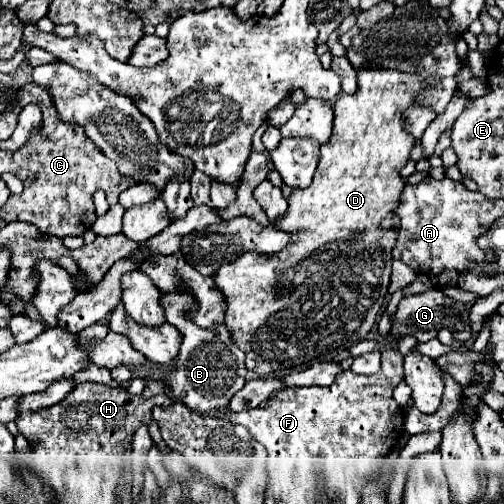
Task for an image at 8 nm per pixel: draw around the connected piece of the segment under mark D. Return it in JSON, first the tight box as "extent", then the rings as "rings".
{"extent":[213,71,427,377],"rings":[[[359,71],[357,79],[357,93],[341,95],[333,105],[333,135],[321,145],[321,161],[313,183],[305,189],[294,189],[287,211],[273,221],[275,229],[291,235],[291,245],[275,255],[247,251],[233,263],[223,265],[213,277],[227,303],[225,325],[237,347],[245,353],[247,369],[257,371],[261,377],[309,361],[339,363],[343,351],[363,341],[373,329],[387,295],[391,251],[399,231],[399,219],[393,209],[405,187],[399,169],[407,163],[415,141],[405,131],[401,115],[427,83],[421,83],[417,75],[397,75],[397,71]]]}

